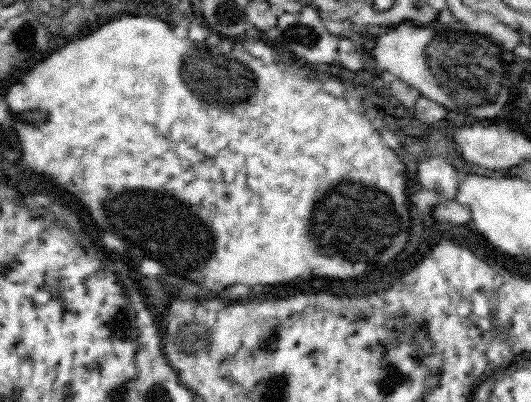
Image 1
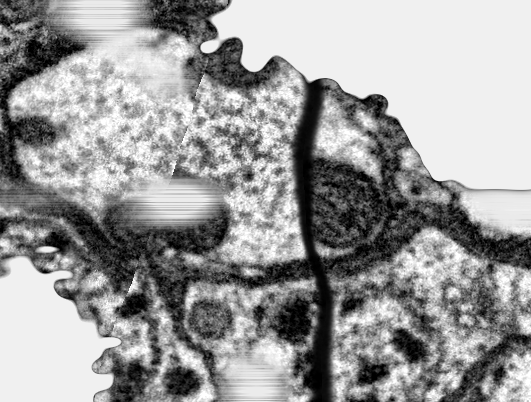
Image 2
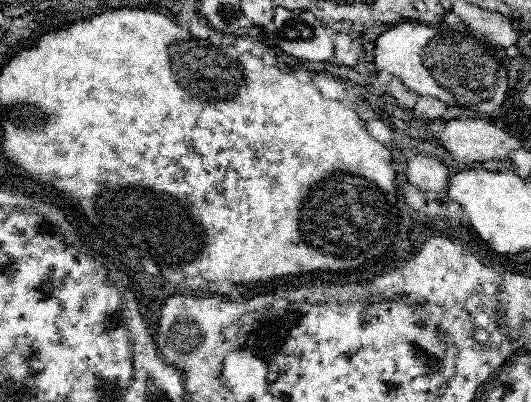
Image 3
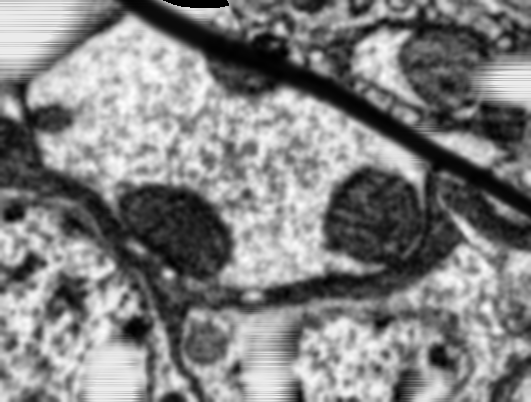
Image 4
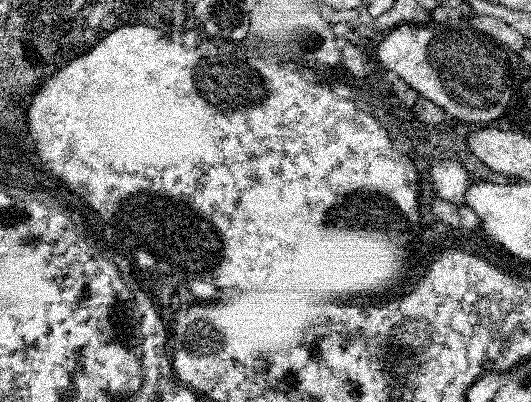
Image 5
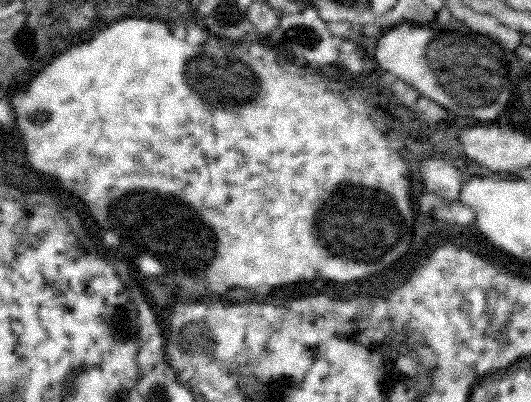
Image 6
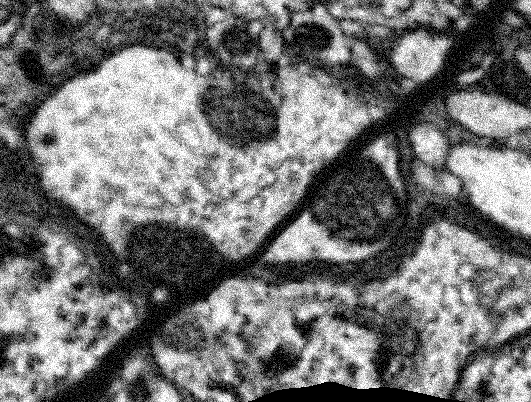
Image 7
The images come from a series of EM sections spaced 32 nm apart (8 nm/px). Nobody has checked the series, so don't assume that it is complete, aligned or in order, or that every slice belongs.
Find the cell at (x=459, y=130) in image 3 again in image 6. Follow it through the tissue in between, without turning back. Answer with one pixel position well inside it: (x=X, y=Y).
(x=499, y=150)

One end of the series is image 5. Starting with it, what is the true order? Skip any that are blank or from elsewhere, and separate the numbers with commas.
5, 7, 6, 1, 4, 2, 3

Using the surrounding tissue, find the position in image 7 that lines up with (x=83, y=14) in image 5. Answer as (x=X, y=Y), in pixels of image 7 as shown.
(x=88, y=35)

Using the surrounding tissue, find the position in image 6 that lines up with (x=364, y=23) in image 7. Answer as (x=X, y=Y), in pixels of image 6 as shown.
(x=353, y=24)

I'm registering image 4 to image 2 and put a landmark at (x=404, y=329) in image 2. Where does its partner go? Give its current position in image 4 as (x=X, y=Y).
(x=438, y=344)

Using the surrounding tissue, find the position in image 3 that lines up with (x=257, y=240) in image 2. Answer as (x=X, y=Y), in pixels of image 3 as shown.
(x=239, y=257)

